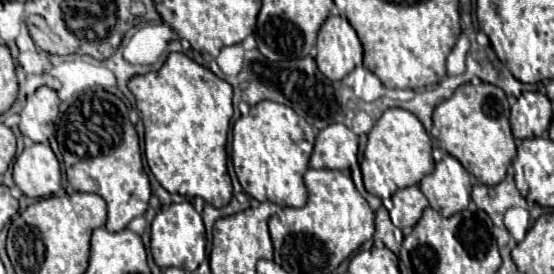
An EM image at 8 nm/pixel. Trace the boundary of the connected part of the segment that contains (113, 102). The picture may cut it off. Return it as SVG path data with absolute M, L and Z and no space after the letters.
M99 86L83 92L61 116L57 142L73 190L95 192L107 202L109 216L105 228L109 232L121 232L133 218L145 214L151 198L149 176L143 170L137 132L127 118L125 104L115 94Z

